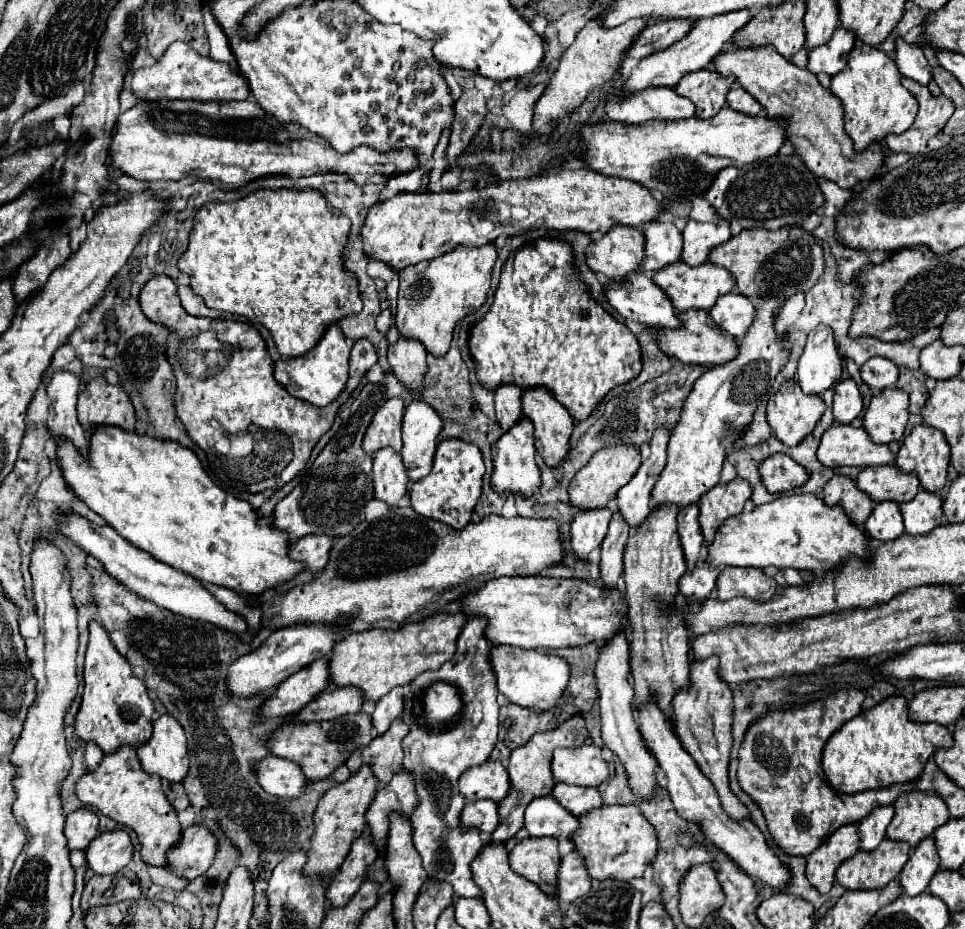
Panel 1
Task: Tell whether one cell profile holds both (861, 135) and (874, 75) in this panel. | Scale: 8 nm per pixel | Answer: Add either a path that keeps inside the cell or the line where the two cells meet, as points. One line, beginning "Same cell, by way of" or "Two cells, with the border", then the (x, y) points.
Same cell, by way of (857, 138), (859, 127)

